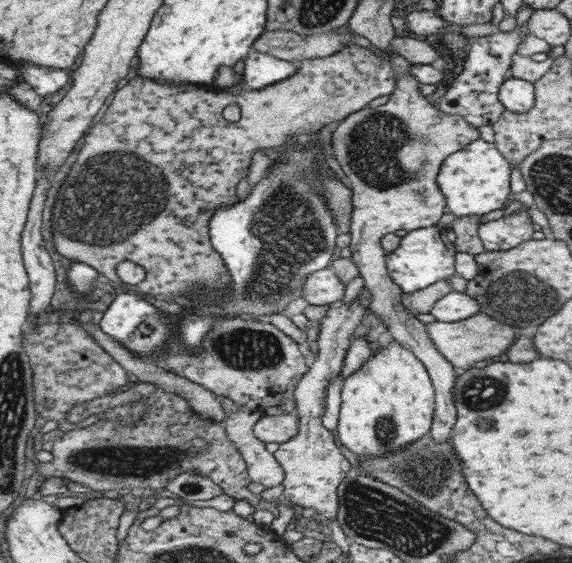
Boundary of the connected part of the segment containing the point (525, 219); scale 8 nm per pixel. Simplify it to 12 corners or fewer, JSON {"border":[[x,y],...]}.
{"border":[[522,206],[478,225],[485,251],[506,251],[531,239]]}

